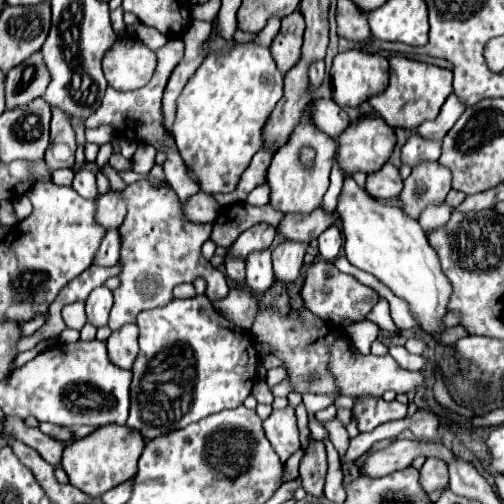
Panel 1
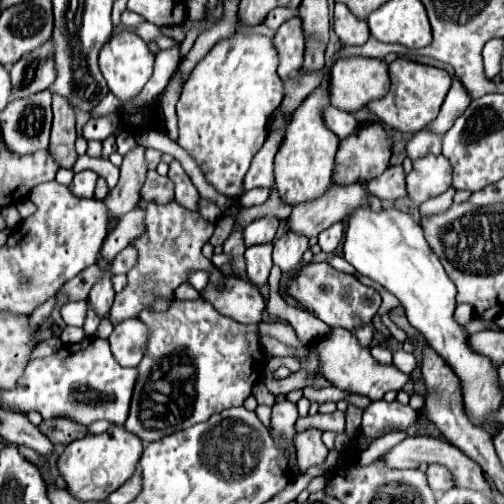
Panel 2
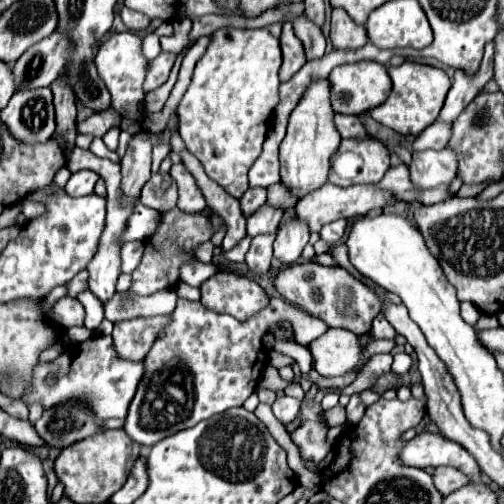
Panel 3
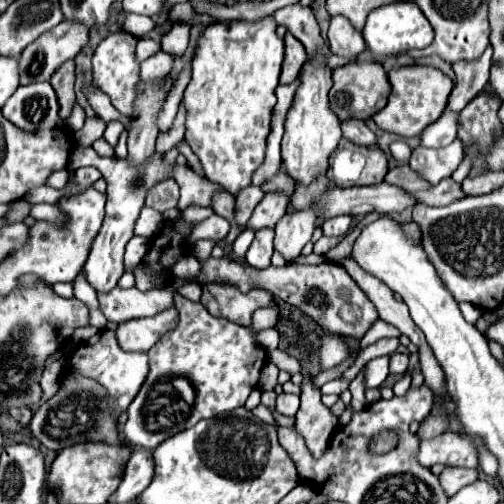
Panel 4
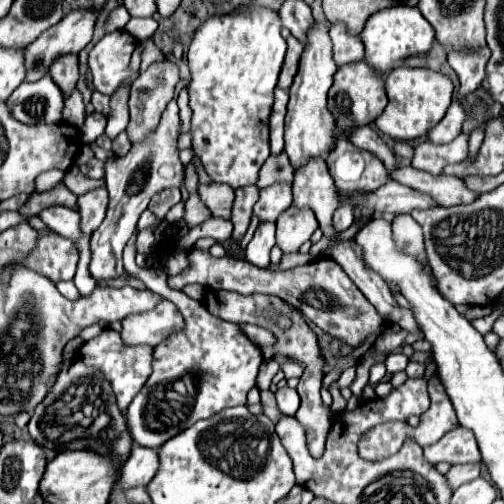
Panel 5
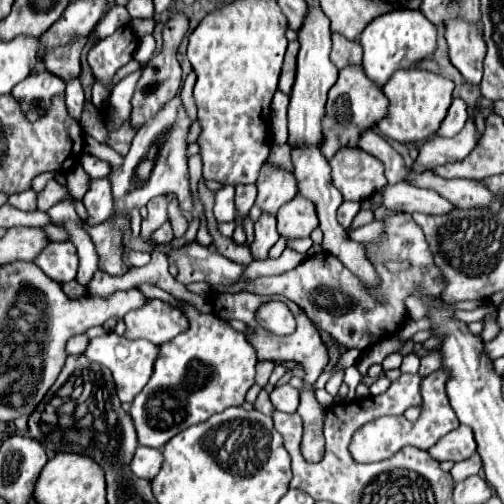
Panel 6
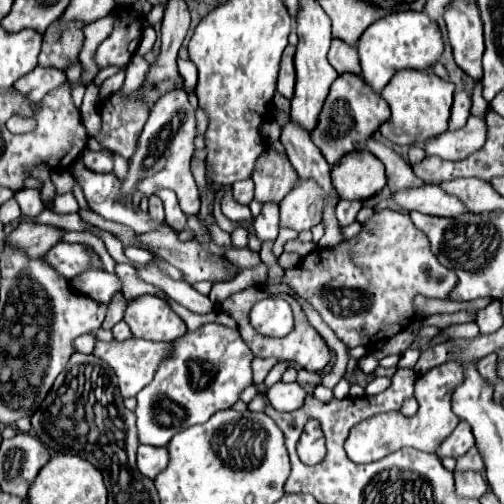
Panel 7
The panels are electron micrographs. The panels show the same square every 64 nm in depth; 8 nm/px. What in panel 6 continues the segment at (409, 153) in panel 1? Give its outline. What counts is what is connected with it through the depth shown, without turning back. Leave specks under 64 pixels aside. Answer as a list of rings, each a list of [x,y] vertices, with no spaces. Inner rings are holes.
[[[454,98],[452,106],[448,110],[448,116],[446,116],[444,124],[438,130],[438,136],[446,136],[446,138],[456,136],[464,128],[466,120],[468,120],[468,106],[466,106],[466,102],[462,98]]]

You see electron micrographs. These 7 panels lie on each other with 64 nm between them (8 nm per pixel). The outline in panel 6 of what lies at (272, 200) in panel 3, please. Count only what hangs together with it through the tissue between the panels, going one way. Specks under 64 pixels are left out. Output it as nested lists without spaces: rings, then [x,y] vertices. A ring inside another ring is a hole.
[[[273,142],[270,151],[272,153],[269,154],[267,161],[272,166],[278,166],[283,170],[288,170],[289,172],[292,172],[293,164],[291,161],[290,151],[291,149],[287,143],[283,145],[278,145]]]

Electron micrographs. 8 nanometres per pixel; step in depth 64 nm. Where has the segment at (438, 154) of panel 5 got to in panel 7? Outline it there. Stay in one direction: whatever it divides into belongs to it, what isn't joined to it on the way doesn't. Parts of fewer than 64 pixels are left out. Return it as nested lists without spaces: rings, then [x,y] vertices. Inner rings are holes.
[[[470,114],[468,122],[462,128],[454,132],[444,132],[428,140],[426,154],[444,160],[462,160],[468,154],[482,148],[484,142],[486,142],[486,120]]]

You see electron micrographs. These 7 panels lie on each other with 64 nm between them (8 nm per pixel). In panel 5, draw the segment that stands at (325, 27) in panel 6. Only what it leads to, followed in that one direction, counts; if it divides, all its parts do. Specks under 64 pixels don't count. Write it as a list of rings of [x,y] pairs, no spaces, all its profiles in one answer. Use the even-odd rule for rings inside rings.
[[[314,22],[308,30],[308,40],[304,44],[304,52],[300,56],[298,74],[294,76],[294,84],[290,86],[290,102],[288,102],[288,114],[286,114],[286,154],[290,156],[290,162],[294,168],[300,168],[306,160],[312,156],[326,158],[328,152],[334,146],[334,132],[336,124],[332,120],[332,114],[326,108],[326,94],[328,88],[334,82],[338,66],[332,60],[332,42],[328,36],[328,26]]]

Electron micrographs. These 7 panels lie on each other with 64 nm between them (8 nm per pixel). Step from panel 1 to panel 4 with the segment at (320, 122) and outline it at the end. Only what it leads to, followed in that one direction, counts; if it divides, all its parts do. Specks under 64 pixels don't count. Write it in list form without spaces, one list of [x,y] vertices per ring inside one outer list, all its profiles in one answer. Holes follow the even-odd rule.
[[[346,120],[342,122],[342,134],[350,142],[358,146],[376,146],[376,134],[362,120]]]

